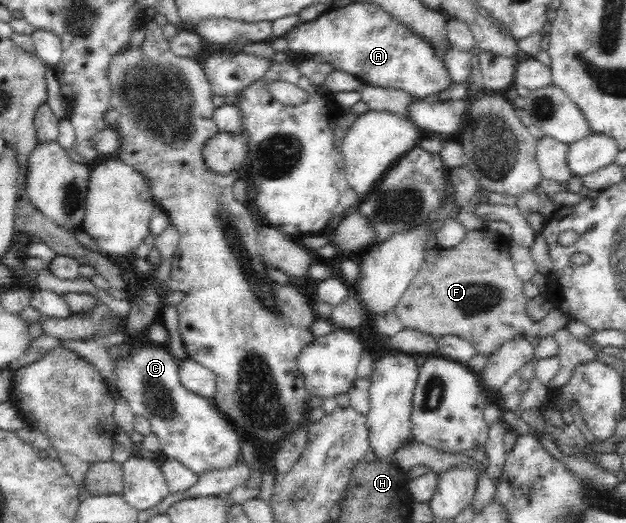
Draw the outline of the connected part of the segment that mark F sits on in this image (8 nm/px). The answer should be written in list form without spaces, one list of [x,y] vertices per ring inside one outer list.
[[[486,228],[467,230],[463,241],[455,247],[443,249],[432,243],[425,251],[424,262],[417,275],[409,283],[405,293],[399,297],[394,315],[406,329],[413,329],[436,338],[457,335],[467,339],[473,343],[477,354],[483,355],[493,354],[503,343],[519,334],[525,334],[529,339],[539,335],[542,339],[546,335],[559,332],[559,329],[564,329],[569,318],[558,308],[553,309],[540,323],[531,322],[531,318],[527,318],[527,298],[523,294],[524,282],[517,276],[509,255],[510,240],[511,238]]]

